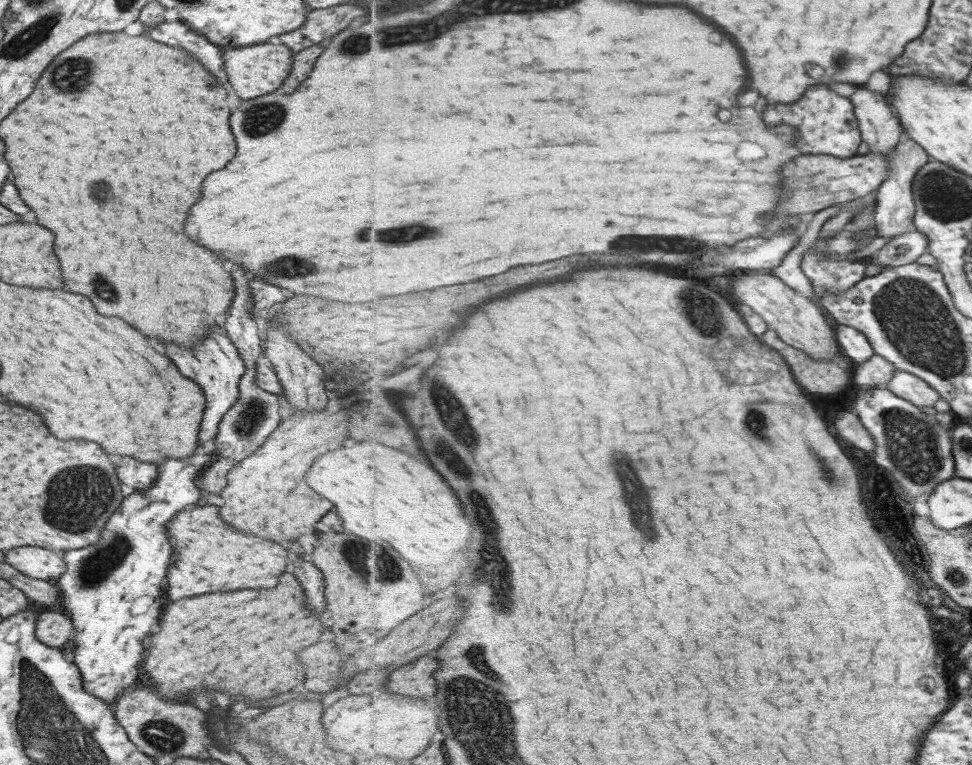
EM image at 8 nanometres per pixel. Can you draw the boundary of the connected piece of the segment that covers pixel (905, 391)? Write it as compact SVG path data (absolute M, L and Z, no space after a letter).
M896 370L895 376L886 386L900 398L921 408L933 408L942 399L940 391L935 390L925 379L904 370Z

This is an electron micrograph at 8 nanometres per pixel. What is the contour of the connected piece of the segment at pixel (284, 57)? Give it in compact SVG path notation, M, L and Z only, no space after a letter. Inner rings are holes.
M257 43L251 46L242 46L235 49L225 50L223 62L225 72L231 88L235 90L235 96L241 100L249 100L255 96L263 96L279 88L283 78L289 74L292 56L294 55L285 45L271 43Z

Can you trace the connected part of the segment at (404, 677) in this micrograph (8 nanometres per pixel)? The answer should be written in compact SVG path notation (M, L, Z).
M427 653L393 671L386 690L400 696L433 699L437 692L437 678L434 674L438 670L439 662L434 653Z

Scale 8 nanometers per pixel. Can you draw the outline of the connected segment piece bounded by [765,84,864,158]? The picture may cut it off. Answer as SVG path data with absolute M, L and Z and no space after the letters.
M811 86L809 94L801 98L801 102L795 104L781 104L781 106L769 106L765 112L767 124L791 124L799 128L801 140L797 142L799 150L805 154L835 155L839 158L851 158L857 155L863 144L860 123L856 115L856 106L851 98L843 98L829 90L827 86Z

